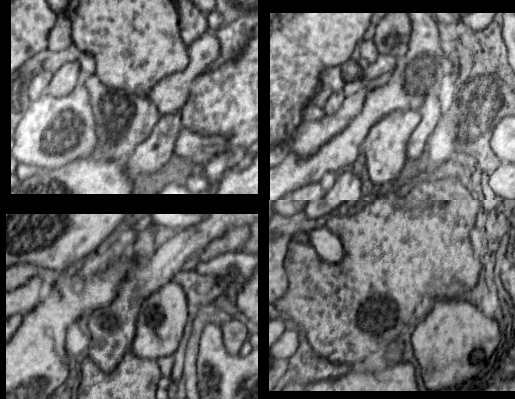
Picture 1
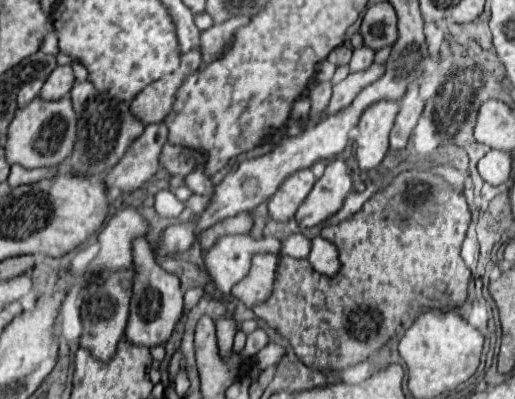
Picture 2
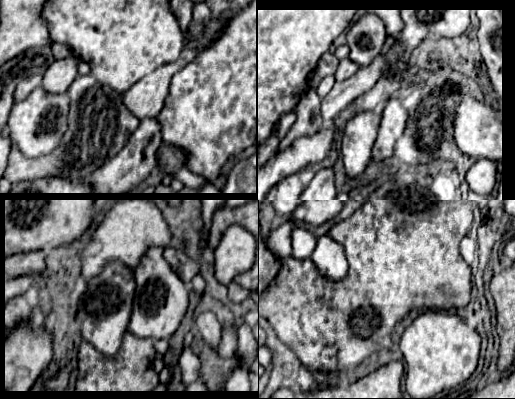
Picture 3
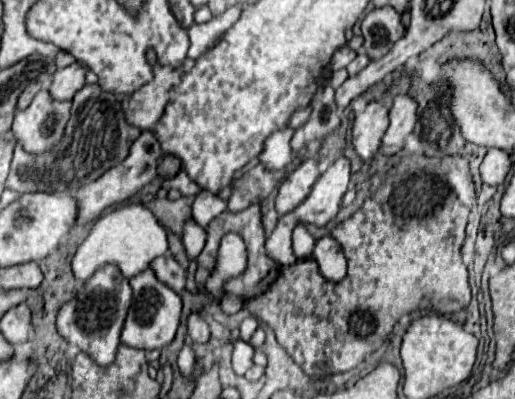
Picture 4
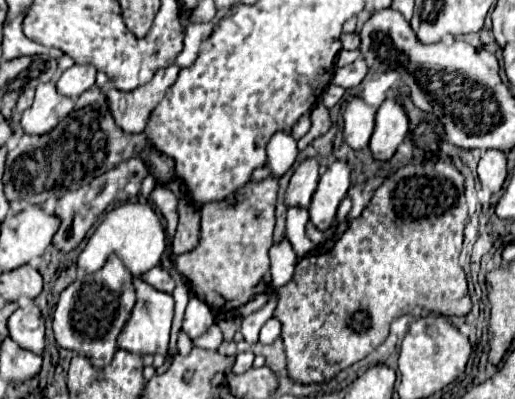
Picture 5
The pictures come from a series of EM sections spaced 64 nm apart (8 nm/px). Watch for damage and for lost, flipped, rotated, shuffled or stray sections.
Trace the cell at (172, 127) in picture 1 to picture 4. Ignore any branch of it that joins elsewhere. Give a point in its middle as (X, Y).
(126, 178)

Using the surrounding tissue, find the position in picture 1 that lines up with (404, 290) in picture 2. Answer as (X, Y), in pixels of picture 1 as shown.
(415, 282)

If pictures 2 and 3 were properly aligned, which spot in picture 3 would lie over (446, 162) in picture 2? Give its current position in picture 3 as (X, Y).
(432, 172)

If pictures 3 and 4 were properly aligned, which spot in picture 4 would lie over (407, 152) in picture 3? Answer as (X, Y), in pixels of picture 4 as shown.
(421, 142)

